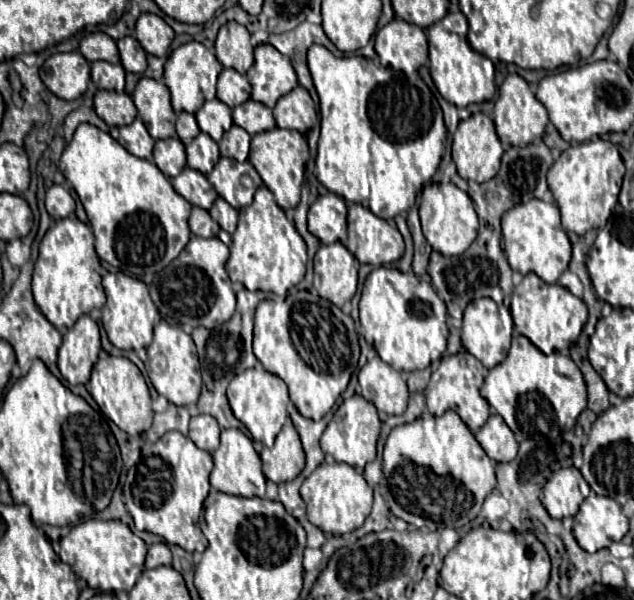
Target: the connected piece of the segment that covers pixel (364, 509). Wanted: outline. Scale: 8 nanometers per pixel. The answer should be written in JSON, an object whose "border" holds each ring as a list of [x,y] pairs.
{"border":[[[325,461],[321,463],[301,485],[301,497],[307,505],[307,517],[321,531],[343,535],[355,531],[363,525],[365,517],[373,506],[373,489],[367,485],[363,475],[359,475],[347,463]]]}

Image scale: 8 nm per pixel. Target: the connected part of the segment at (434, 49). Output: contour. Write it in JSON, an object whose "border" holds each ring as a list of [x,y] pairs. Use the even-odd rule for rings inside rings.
{"border":[[[461,11],[447,13],[441,21],[427,29],[429,39],[429,71],[439,93],[457,107],[492,99],[495,91],[495,66],[490,59],[471,49],[467,39],[469,24]]]}

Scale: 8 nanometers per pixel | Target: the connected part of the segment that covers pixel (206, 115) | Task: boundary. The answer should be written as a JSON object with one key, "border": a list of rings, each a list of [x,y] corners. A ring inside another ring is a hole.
{"border":[[[213,99],[213,101],[205,103],[201,107],[201,111],[195,113],[195,117],[197,117],[197,123],[199,123],[201,131],[211,135],[215,141],[219,141],[221,135],[233,125],[231,109],[225,103],[221,103],[219,99]]]}

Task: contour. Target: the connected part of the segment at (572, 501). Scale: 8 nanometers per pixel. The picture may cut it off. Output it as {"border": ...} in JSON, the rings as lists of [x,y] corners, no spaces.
{"border":[[[574,466],[561,468],[543,487],[543,507],[551,517],[573,517],[591,488]]]}

